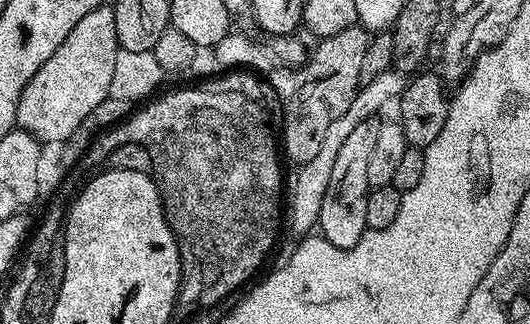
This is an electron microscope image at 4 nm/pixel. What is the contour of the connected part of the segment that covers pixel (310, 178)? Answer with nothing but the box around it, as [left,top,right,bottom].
[286,68,406,235]

